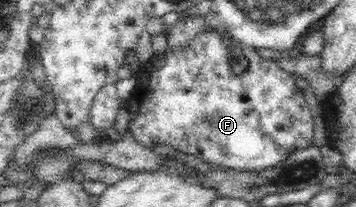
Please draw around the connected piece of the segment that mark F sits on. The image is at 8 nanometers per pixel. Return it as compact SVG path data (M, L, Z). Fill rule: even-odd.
M217 27L201 29L196 33L195 38L193 38L187 46L177 47L176 49L167 47L165 52L161 52L161 54L155 53L151 56L149 62L140 68L137 86L129 98L129 122L126 128L139 146L148 148L149 150L159 148L159 146L167 146L167 148L173 148L173 150L177 150L177 152L193 154L193 156L197 156L201 162L211 164L211 166L223 166L223 168L233 170L252 171L263 170L264 168L273 166L280 160L285 160L294 150L307 148L313 144L313 117L311 117L311 112L305 102L303 90L297 87L295 79L293 79L293 74L283 70L283 67L279 66L279 60L259 57L255 47L249 44L242 44L242 42L236 40L236 38L228 36L225 31L219 31ZM234 48L242 50L243 56L245 56L249 62L249 66L247 66L245 72L240 74L236 74L232 71L228 61L228 56L233 52Z

